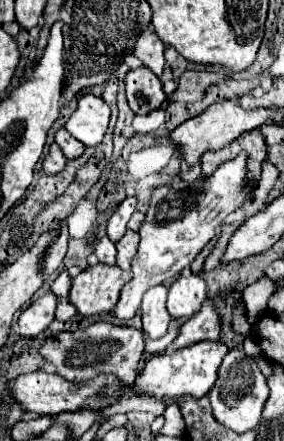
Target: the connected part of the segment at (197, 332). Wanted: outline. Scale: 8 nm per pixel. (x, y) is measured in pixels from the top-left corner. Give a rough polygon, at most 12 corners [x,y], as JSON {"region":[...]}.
{"region":[[203,305],[179,331],[171,349],[219,339],[221,317]]}

